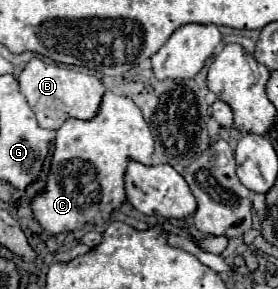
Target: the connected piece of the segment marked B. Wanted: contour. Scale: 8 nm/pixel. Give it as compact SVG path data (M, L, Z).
M32 57L28 61L18 83L20 83L20 91L24 93L30 109L34 111L34 115L38 119L38 125L44 129L58 129L70 117L82 119L82 121L92 119L100 109L102 95L106 93L106 87L102 85L102 81L98 77L86 75L82 71L44 63L38 57Z

